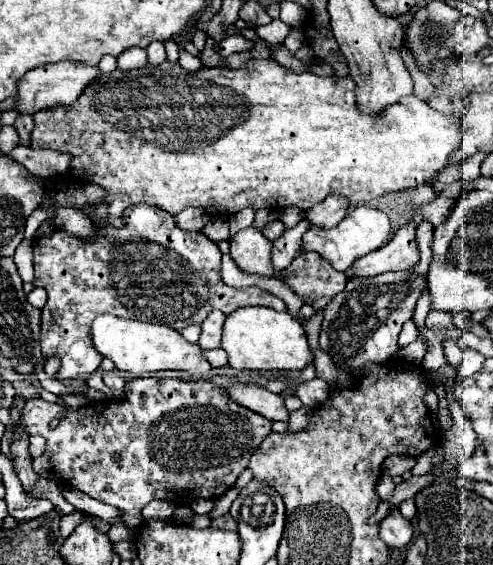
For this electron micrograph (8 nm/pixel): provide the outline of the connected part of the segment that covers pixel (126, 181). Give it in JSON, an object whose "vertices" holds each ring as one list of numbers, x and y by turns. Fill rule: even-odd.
{"vertices":[[250,58,238,70,230,70,230,68,220,66,220,68,200,68,198,72,188,72,178,62,164,60,158,66,146,64,140,70,128,70,128,72,114,70,110,74,100,74,100,78,94,84,100,86,100,90,96,90,96,94,92,94,92,98,88,98,88,88,86,88,84,94,80,94,80,98,72,106,54,108,54,110,34,114,36,126,32,130,30,148,34,148,34,150,48,148,48,150,58,150,62,154,70,154,72,156,70,168,66,170,64,176,68,178,70,170,76,168,76,170,82,170,90,176,88,182,106,190,104,202,110,208,108,208,108,218,104,224,108,224,108,226,124,226,124,218,122,218,124,210,134,204,156,206,156,208,166,210,172,216,182,212,184,208,204,208,212,216,232,216,238,210,248,208,248,206,254,210,262,210,262,208,278,210,278,208,286,208,286,206,296,206,302,212,306,212,308,208,322,202,326,196,340,194,340,196,346,196,350,200,350,204,356,206,362,202,376,200,388,192,396,192,396,190,404,190,404,188,412,188,416,184,428,182,436,172,440,172,442,168,448,166,448,158,460,146,460,138,462,138,462,132,454,124,452,118,430,108,426,102,422,102,416,96,406,96,398,104,386,108,380,116,370,116,370,114,364,114,358,110,358,106,354,102,354,80,350,76,346,76,346,78,326,76,324,78,324,76,316,76,312,72,296,74,296,72,280,66,274,60]]}

